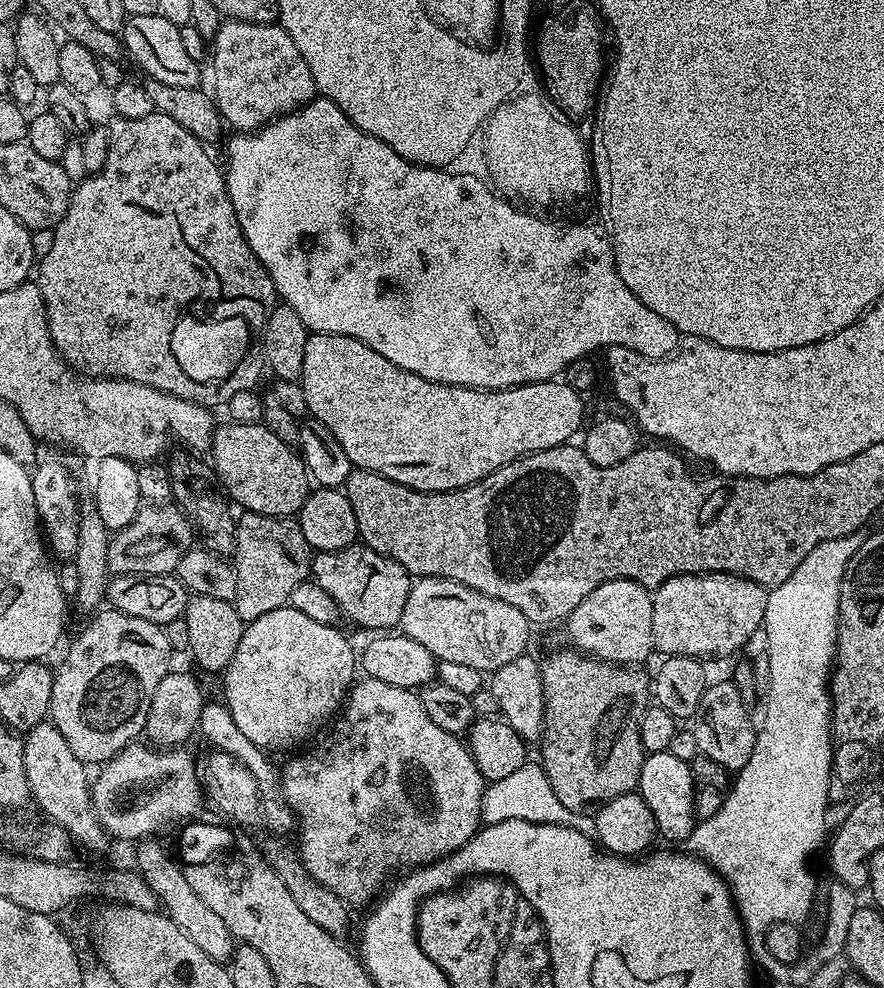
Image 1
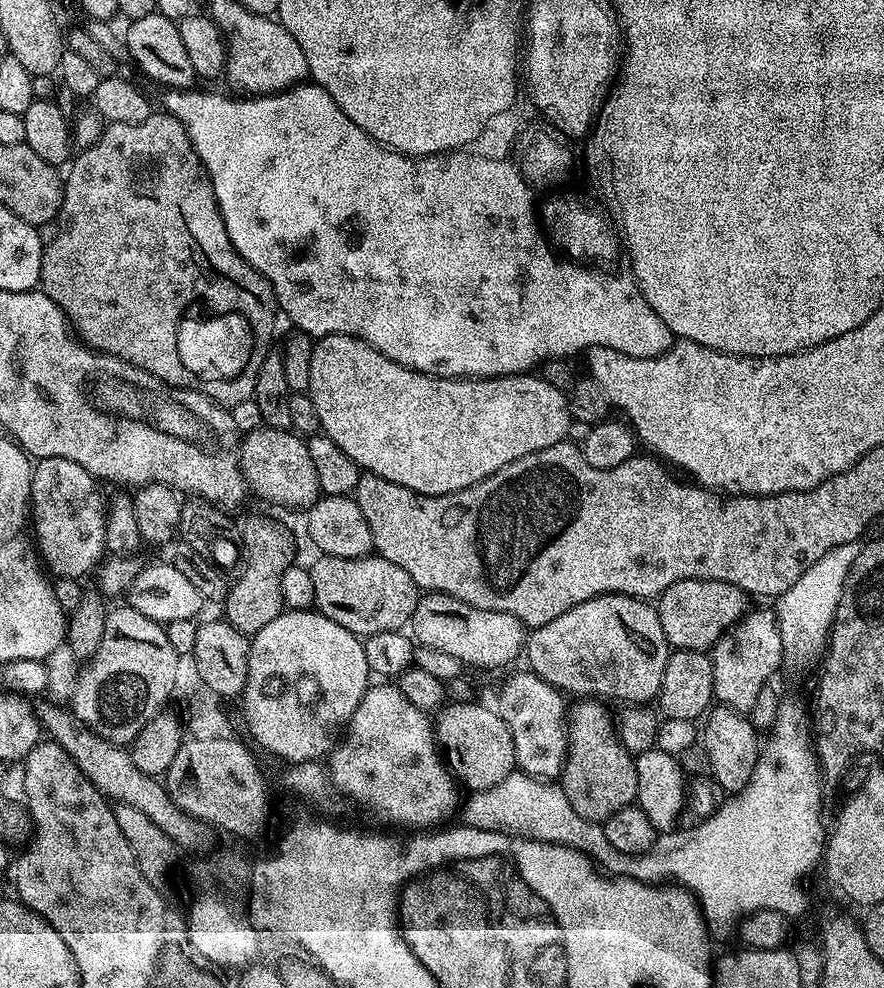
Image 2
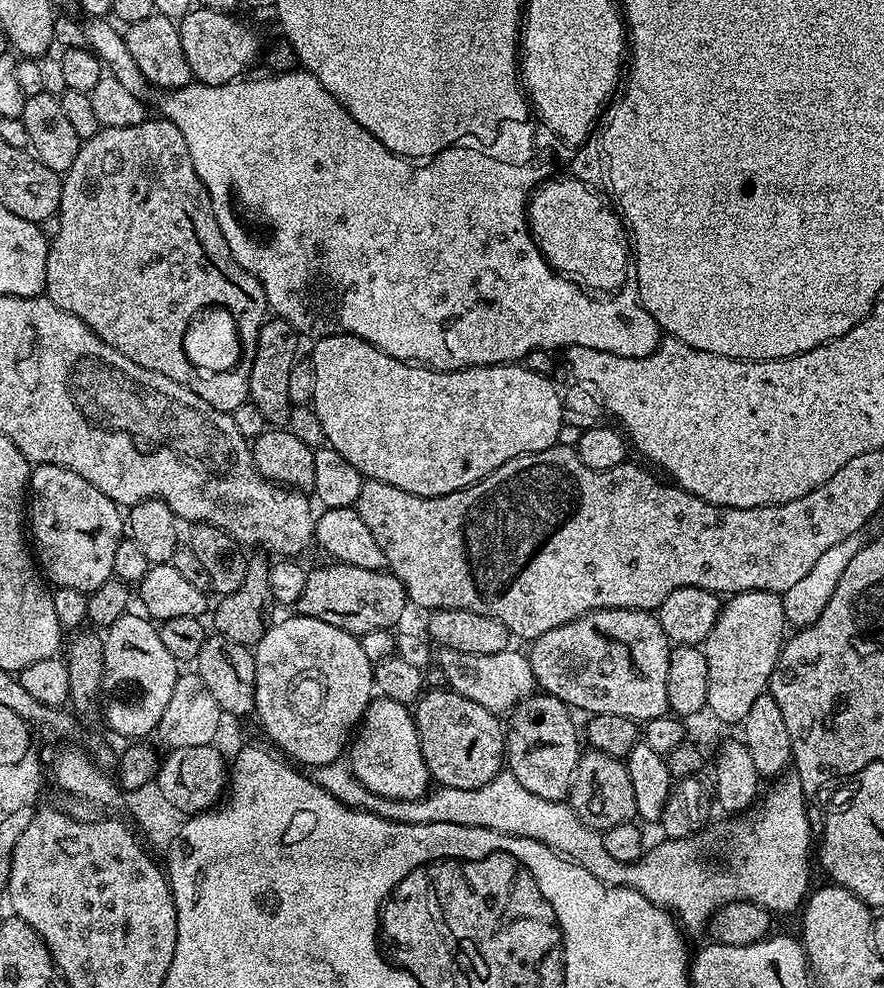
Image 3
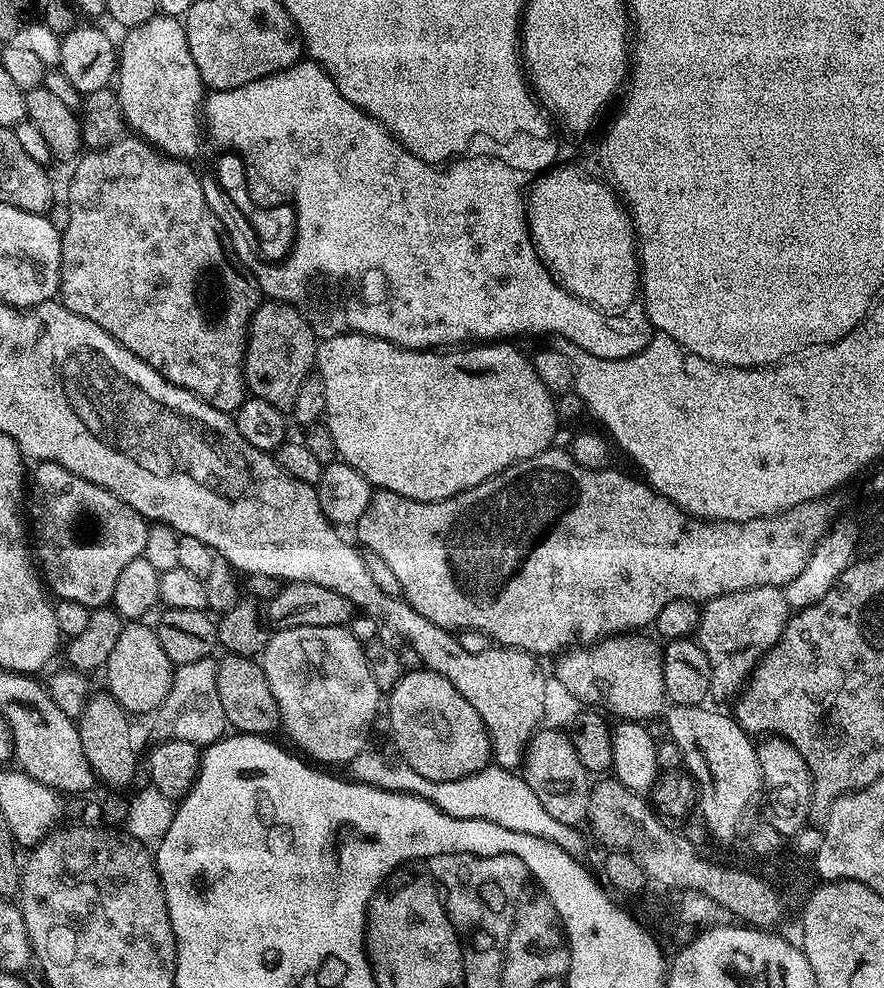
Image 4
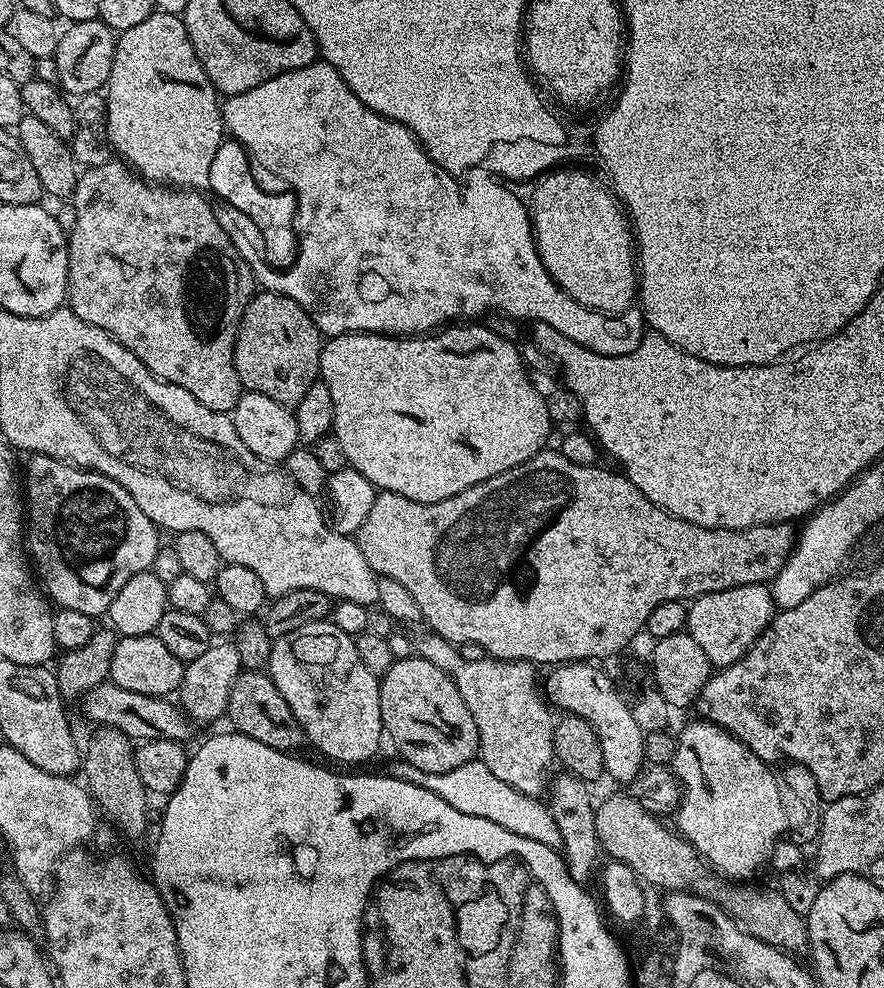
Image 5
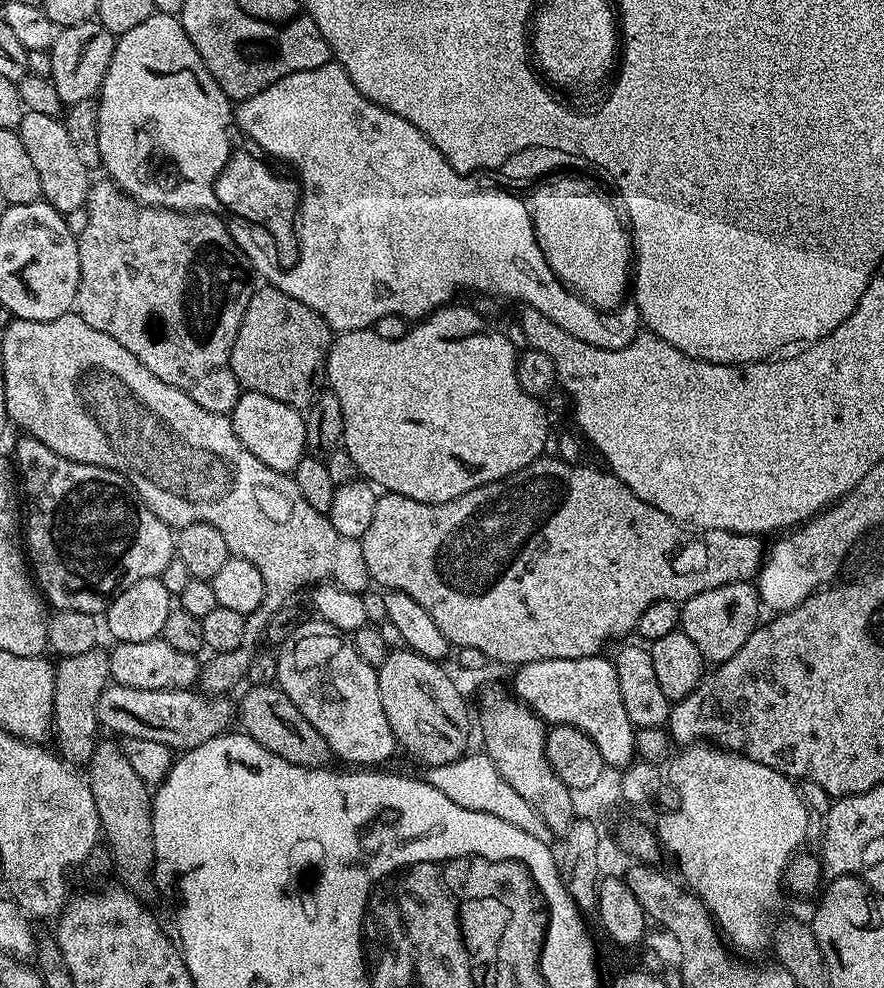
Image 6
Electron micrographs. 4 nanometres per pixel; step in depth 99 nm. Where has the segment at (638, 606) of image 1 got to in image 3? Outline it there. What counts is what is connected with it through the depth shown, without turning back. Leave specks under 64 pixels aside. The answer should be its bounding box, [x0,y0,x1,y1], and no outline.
[526,608,670,722]

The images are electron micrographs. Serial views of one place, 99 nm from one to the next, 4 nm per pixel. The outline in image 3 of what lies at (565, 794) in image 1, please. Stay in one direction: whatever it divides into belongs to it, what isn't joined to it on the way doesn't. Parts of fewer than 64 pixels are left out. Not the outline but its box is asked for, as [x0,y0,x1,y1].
[570,750,637,830]

